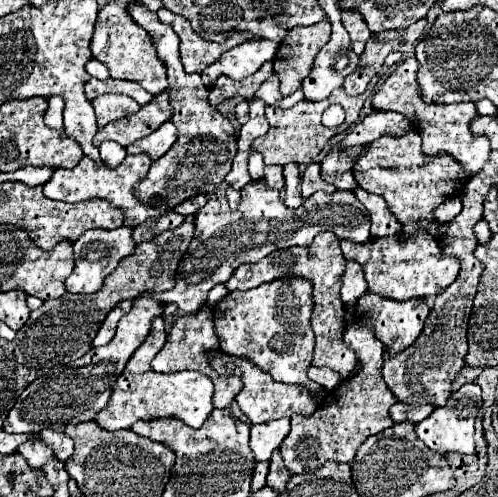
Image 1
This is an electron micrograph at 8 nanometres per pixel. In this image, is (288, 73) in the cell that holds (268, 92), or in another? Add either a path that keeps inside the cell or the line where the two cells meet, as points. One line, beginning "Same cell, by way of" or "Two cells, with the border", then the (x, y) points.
Two cells, with the border (273, 73), (276, 74), (277, 79), (279, 79), (279, 89), (283, 97)

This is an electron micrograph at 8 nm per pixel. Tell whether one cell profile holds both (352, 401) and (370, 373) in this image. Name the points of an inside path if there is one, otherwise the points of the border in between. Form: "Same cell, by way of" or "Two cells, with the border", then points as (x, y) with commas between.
Same cell, by way of (368, 391)

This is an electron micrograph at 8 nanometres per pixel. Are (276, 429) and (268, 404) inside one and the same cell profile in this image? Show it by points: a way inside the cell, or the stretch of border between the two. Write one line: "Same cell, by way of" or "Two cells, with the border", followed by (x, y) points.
Two cells, with the border (251, 425), (265, 424), (270, 420), (291, 417)

